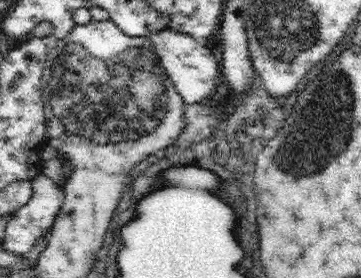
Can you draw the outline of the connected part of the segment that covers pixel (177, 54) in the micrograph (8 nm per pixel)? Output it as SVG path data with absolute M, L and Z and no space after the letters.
M170 28L149 34L148 37L155 48L162 69L166 70L168 79L174 83L176 91L182 96L186 105L208 100L216 94L216 87L222 82L221 71L218 70L216 57L210 54L210 50L204 46L203 41Z

